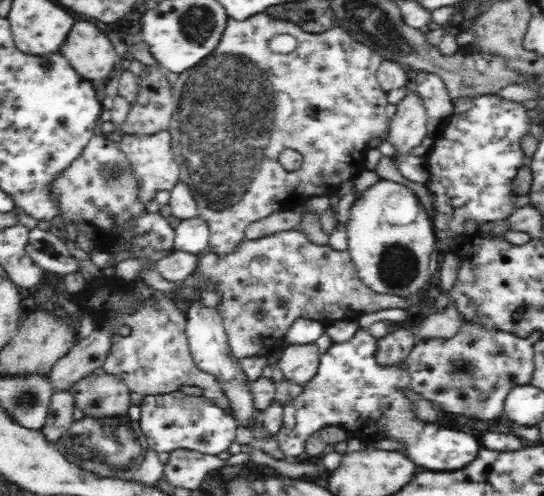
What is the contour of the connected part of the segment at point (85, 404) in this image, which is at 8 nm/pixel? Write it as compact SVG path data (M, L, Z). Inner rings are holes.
M102 369L77 380L72 385L70 393L75 397L76 407L81 408L85 416L96 419L105 416L127 415L129 407L132 405L129 387L119 376L108 374Z

